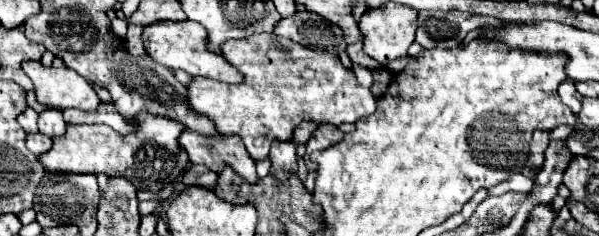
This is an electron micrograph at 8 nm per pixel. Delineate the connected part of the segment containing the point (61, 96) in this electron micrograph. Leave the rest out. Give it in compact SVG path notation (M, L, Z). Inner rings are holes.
M27 60L23 70L33 80L35 94L41 104L81 110L95 110L101 104L93 86L67 66L53 68Z

